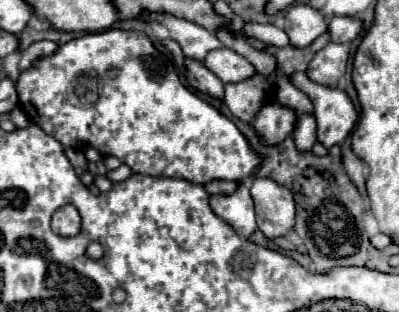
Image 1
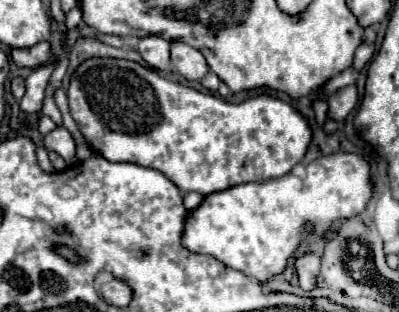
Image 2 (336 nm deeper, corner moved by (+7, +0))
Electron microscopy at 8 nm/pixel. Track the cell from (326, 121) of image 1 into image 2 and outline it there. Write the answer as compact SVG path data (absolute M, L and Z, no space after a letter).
M354 85L344 87L328 97L328 117L334 121L344 121L346 115L356 107L358 91Z

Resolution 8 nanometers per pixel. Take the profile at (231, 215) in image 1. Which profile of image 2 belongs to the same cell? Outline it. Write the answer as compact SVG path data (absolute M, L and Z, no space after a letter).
M334 153L334 155L318 157L306 167L304 177L296 177L288 173L288 175L282 175L278 179L270 179L264 183L234 185L224 191L216 191L208 195L200 207L188 213L182 245L190 249L192 253L212 255L218 261L222 261L226 267L238 269L266 283L272 275L282 273L288 259L296 255L298 243L304 235L304 221L312 221L314 229L318 233L324 233L330 229L332 223L360 213L366 207L370 195L372 195L370 167L362 157L352 155L352 153Z

